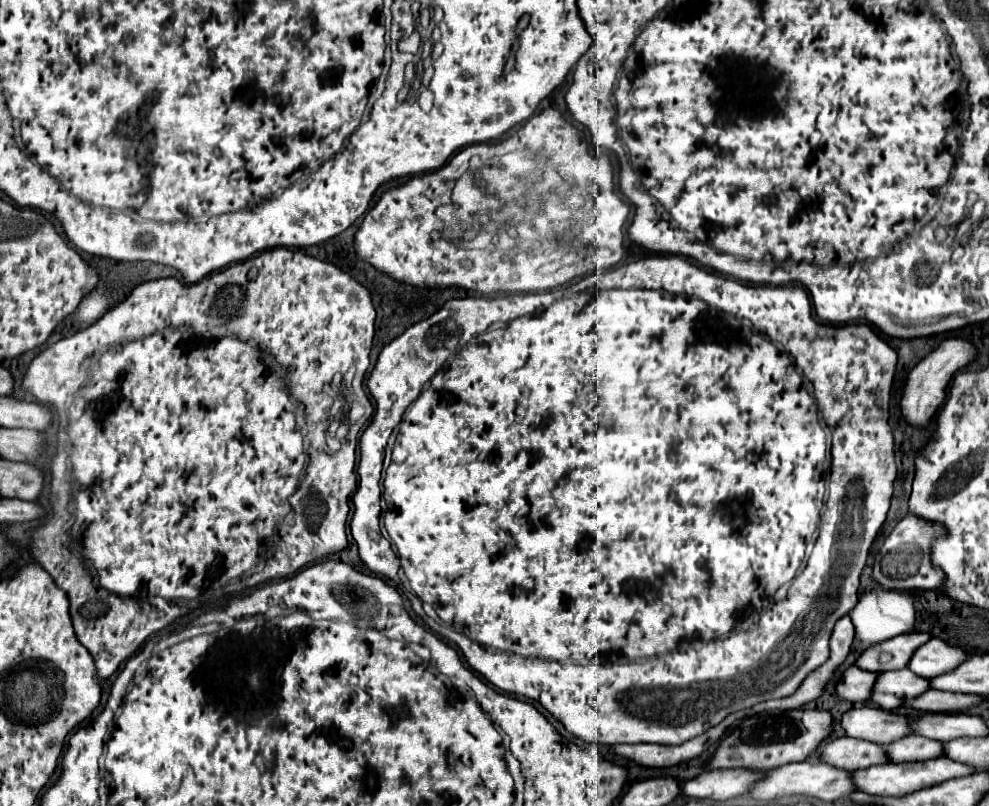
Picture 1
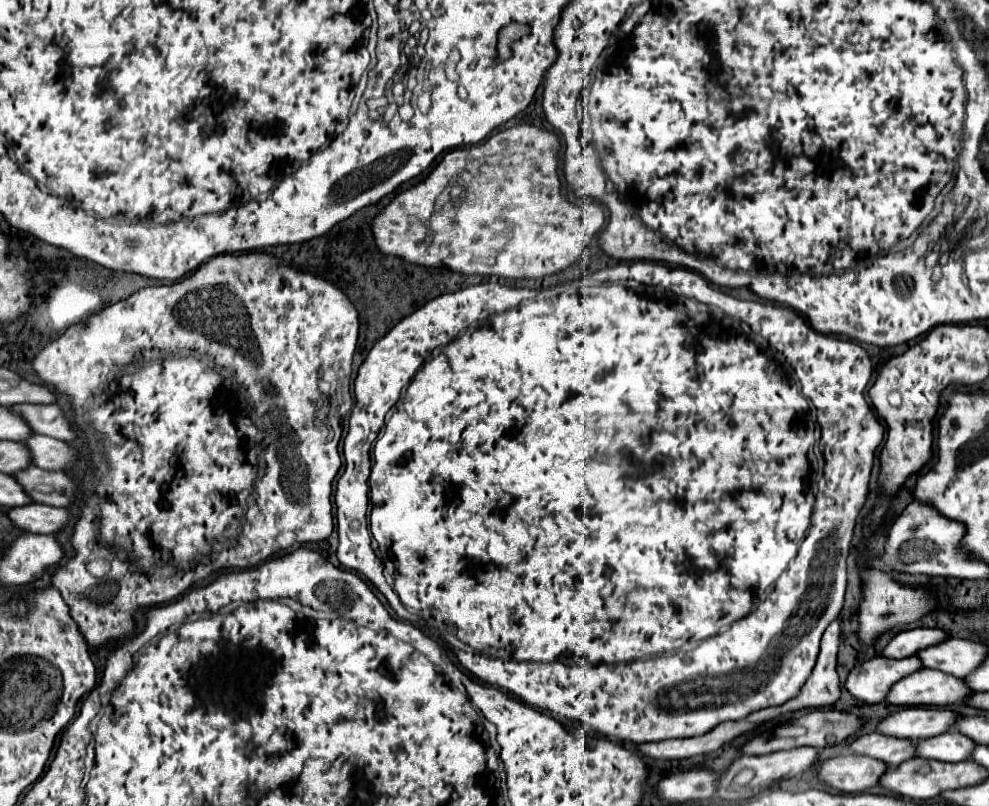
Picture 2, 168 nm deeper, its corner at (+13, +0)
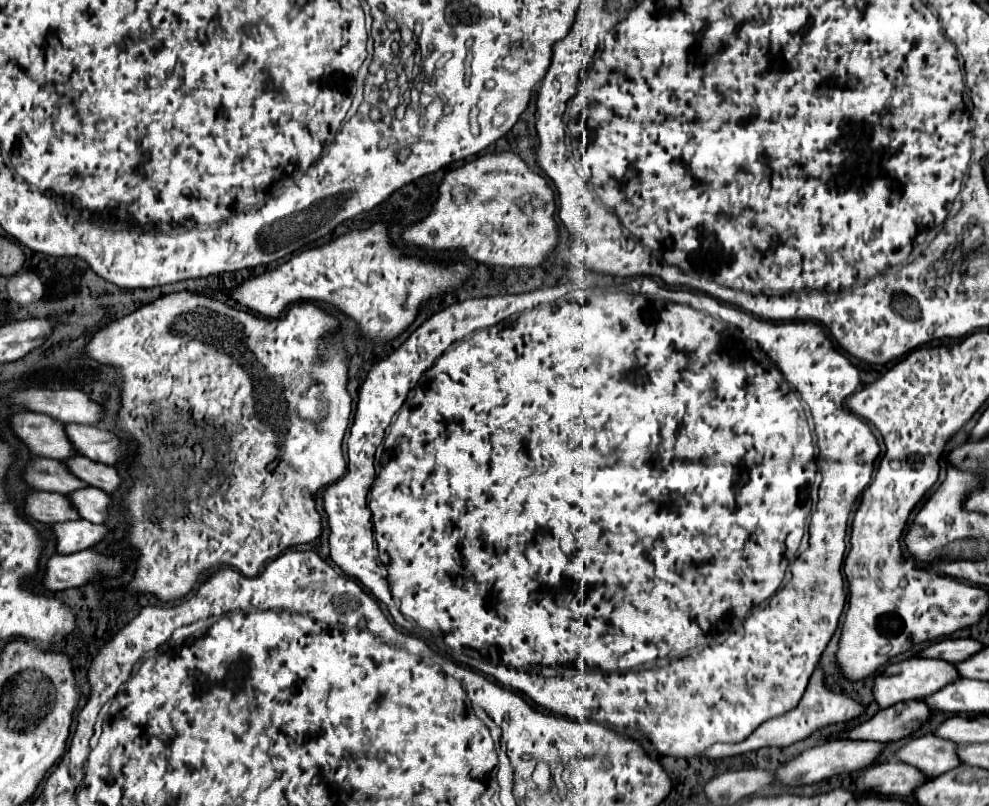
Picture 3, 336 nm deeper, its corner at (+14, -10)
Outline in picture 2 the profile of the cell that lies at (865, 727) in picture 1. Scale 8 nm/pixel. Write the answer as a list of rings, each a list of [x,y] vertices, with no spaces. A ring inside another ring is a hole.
[[[905,708],[883,718],[877,726],[879,734],[925,740],[931,736],[939,736],[947,732],[947,724],[951,724],[951,716],[959,716],[953,710],[937,710],[937,708]]]

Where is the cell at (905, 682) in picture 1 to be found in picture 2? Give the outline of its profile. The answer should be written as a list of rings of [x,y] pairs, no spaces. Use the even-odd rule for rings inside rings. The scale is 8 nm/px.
[[[923,668],[899,680],[889,690],[889,702],[897,706],[949,706],[963,700],[967,692],[971,692],[971,688],[963,684],[963,678]]]

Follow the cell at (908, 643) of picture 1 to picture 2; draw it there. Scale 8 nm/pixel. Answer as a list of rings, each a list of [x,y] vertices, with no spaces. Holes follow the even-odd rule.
[[[913,628],[899,632],[883,650],[887,658],[907,658],[911,654],[921,652],[921,648],[929,648],[947,640],[947,634],[939,628]]]

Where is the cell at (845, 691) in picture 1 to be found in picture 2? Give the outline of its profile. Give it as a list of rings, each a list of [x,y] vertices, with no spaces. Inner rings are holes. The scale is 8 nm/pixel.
[[[875,656],[859,666],[855,666],[845,682],[845,688],[865,704],[879,704],[887,698],[887,688],[895,684],[895,680],[909,676],[911,672],[921,670],[923,664],[919,664],[917,656],[909,658],[885,658]]]

